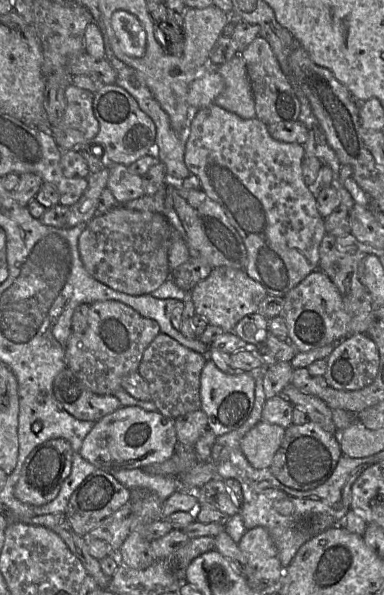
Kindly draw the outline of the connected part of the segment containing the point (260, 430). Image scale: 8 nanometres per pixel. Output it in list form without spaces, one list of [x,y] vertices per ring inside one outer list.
[[[260,421],[242,438],[241,451],[254,468],[269,469],[284,439],[285,429]]]

